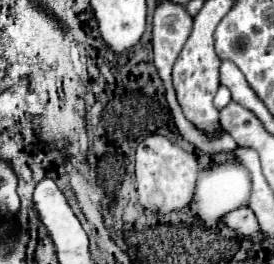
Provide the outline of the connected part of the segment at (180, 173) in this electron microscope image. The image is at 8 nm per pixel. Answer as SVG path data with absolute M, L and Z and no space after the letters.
M151 134L139 146L135 154L135 172L137 172L137 192L139 202L147 210L155 210L159 214L167 214L171 210L181 210L191 204L195 180L201 170L197 156L175 146L167 136Z

